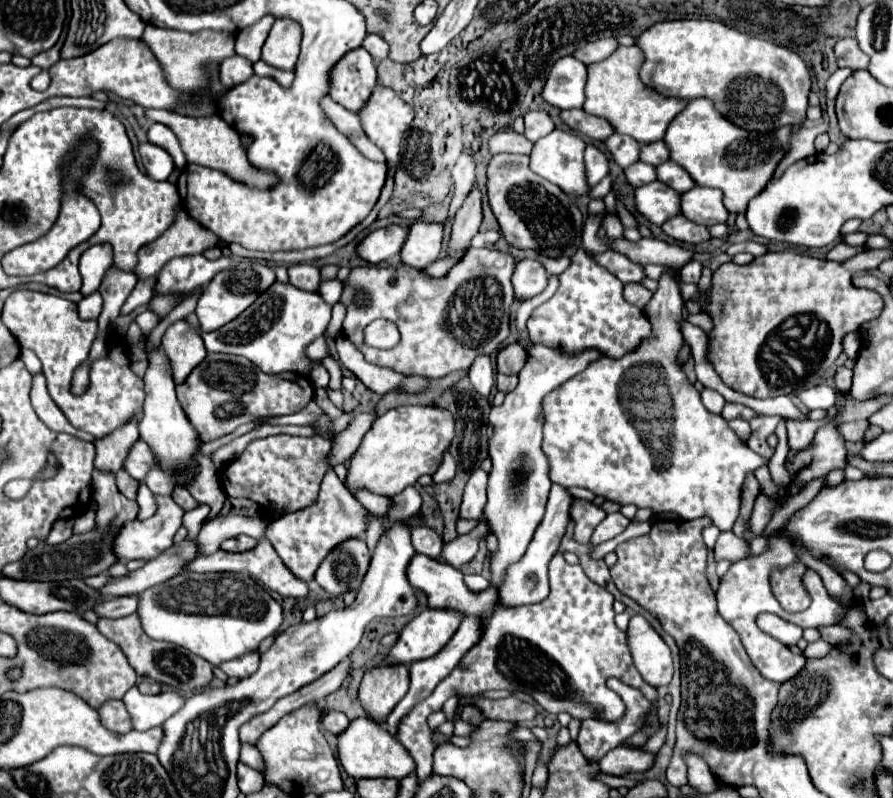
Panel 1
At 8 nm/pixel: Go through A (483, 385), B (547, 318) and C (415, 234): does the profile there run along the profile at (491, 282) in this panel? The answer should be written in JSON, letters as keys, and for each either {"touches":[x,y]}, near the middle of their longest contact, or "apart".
{"A":{"touches":[476,358]},"B":"apart","C":{"touches":[412,266]}}

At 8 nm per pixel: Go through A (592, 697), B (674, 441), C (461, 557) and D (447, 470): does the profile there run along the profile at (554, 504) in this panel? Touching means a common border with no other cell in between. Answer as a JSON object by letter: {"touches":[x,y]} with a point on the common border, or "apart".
{"A":{"touches":[534,602]},"B":{"touches":[560,485]},"C":"apart","D":"apart"}

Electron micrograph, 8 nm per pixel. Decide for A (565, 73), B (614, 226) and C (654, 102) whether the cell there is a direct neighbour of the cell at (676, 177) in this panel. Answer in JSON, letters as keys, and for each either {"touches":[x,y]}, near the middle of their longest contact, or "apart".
{"A":"apart","B":"apart","C":"apart"}

